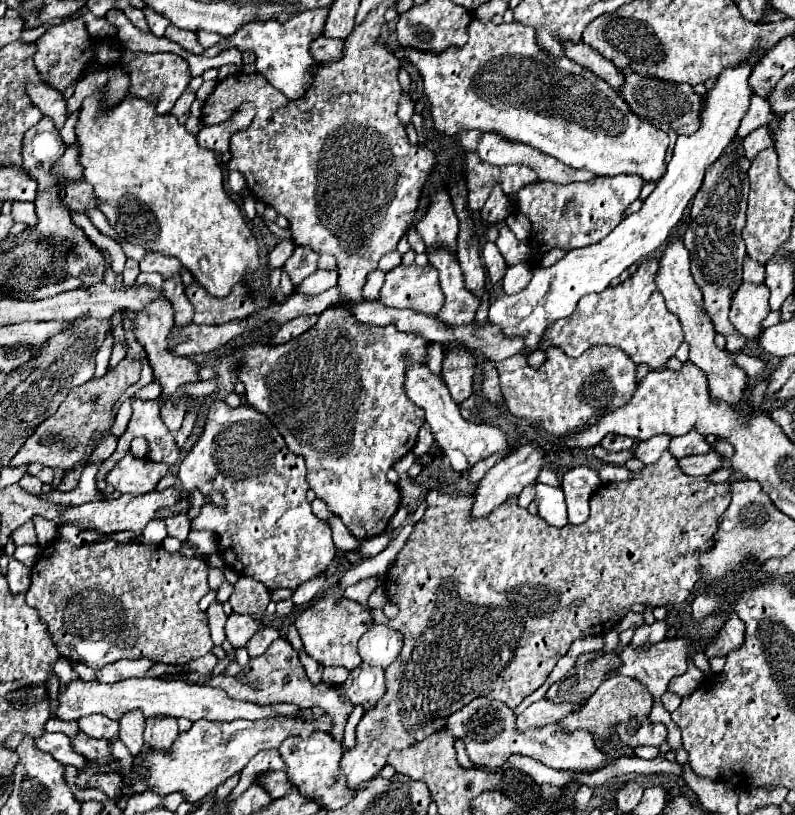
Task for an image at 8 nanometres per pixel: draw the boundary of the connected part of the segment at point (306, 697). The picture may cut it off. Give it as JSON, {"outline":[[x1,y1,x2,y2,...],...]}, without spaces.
{"outline":[[277,638,269,650,263,656,251,658,249,666,241,668,237,662,229,664,227,670,215,678,209,676,201,676,201,674,191,674,191,682,195,684,211,684,211,686,219,686,223,688,229,696,237,698,237,700,249,700,255,704,277,704,277,702,293,702,299,708,311,708,311,706,319,706,323,708,333,719,333,727,330,735,339,744,343,742,343,730,347,724,347,718,353,710,353,704,349,700,339,700,339,688,333,684,325,684,321,682,319,686,313,686,299,662,297,652,293,650,293,646,285,640,285,638]]}

